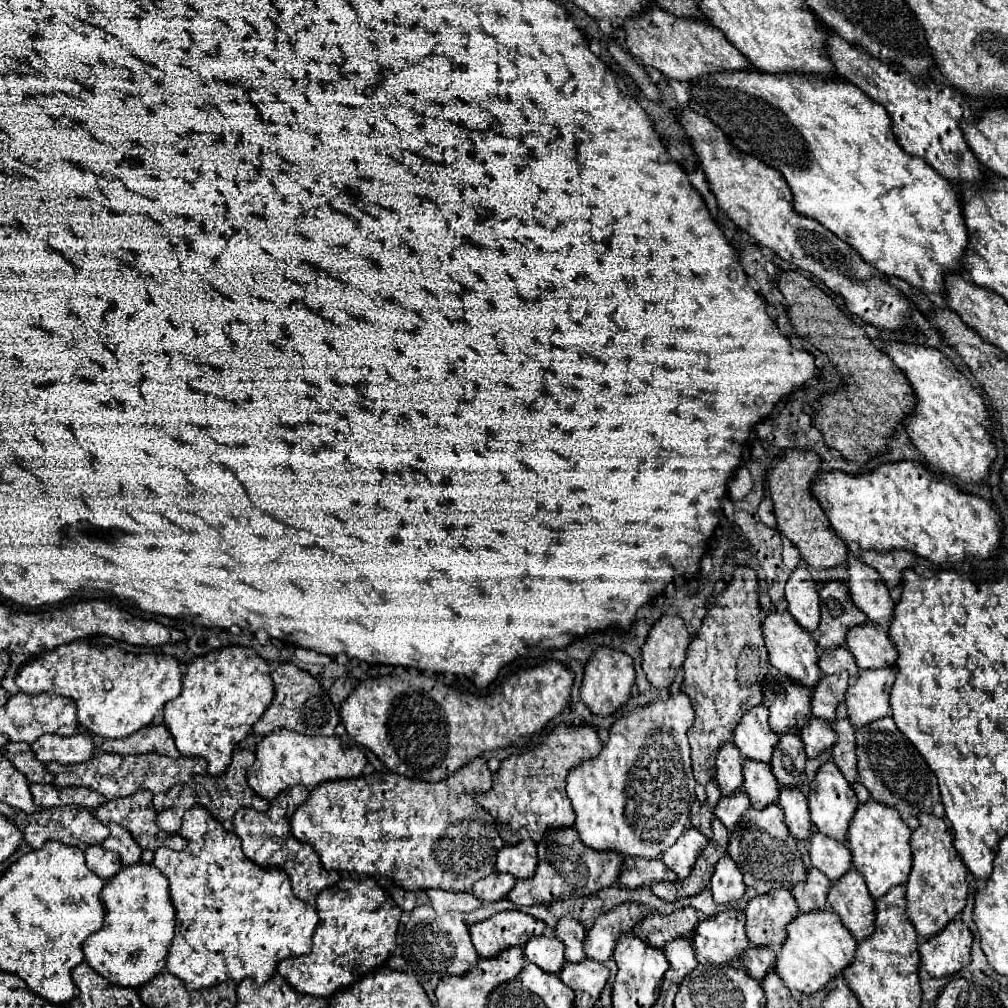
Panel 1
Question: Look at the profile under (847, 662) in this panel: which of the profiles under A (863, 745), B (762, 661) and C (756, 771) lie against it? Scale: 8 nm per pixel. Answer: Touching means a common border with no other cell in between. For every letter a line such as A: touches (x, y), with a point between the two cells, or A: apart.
A: apart
B: apart
C: apart

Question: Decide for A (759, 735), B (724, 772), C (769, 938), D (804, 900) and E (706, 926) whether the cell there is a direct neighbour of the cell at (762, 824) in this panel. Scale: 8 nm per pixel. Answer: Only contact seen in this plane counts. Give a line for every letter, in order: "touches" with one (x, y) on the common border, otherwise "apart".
A: apart
B: apart
C: touches (774, 890)
D: touches (801, 882)
E: apart

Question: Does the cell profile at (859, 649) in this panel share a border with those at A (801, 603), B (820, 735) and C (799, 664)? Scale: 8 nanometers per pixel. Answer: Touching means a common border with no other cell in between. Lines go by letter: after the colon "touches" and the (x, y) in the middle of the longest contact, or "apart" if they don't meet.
A: apart
B: apart
C: apart

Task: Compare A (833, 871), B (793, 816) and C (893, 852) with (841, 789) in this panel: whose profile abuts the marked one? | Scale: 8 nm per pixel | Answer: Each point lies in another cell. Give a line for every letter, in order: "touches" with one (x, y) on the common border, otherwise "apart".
A: touches (829, 836)
B: touches (809, 811)
C: touches (850, 823)

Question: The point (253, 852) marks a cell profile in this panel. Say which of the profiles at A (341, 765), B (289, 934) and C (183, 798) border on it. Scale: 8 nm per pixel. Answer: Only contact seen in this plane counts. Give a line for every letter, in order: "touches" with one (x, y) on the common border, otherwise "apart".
A: touches (289, 788)
B: touches (270, 868)
C: touches (250, 808)

